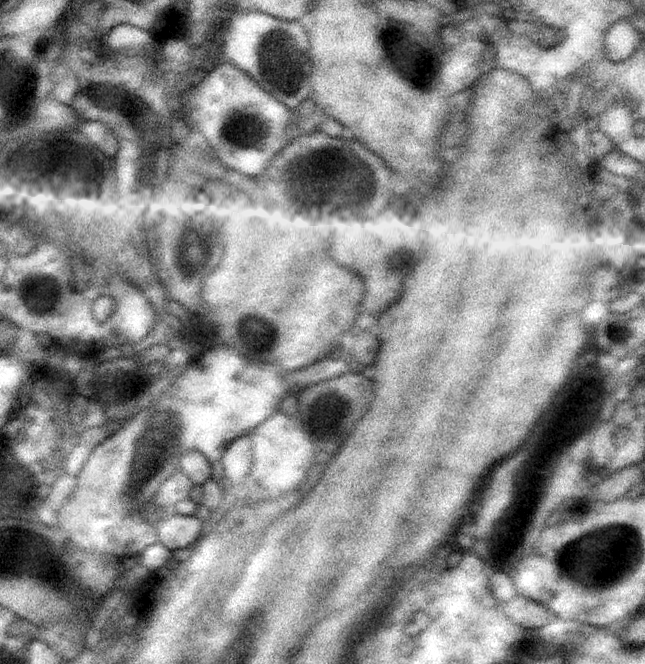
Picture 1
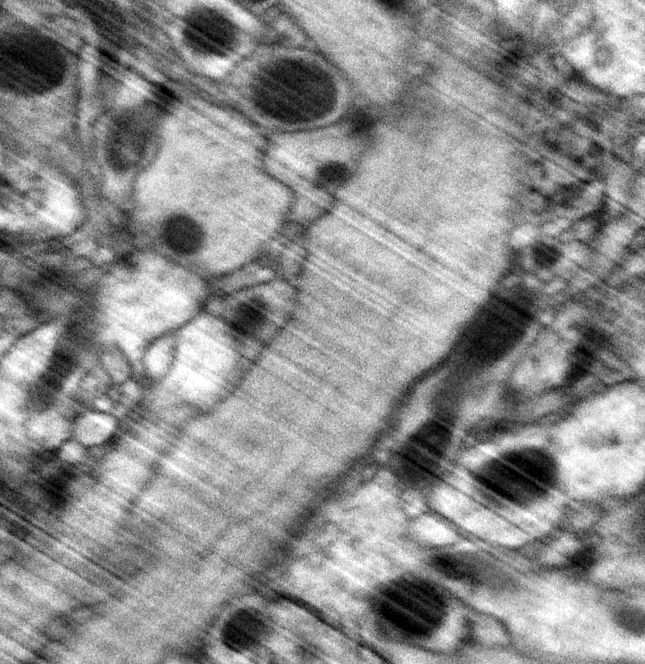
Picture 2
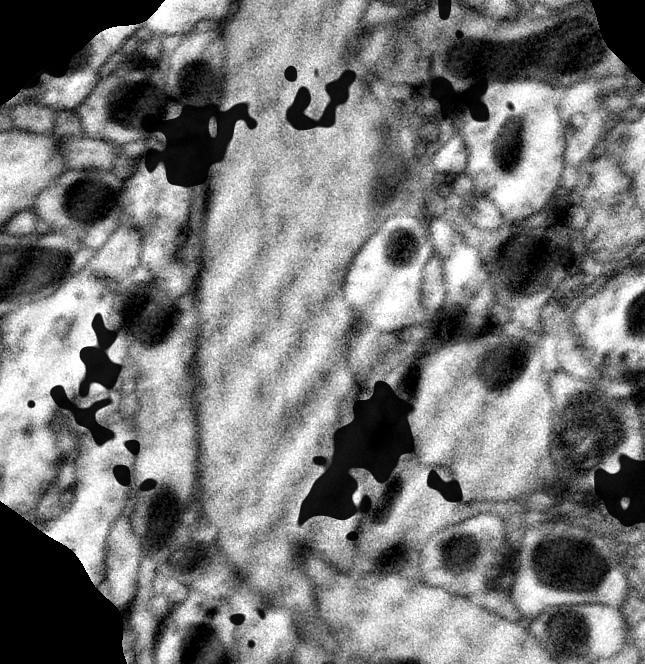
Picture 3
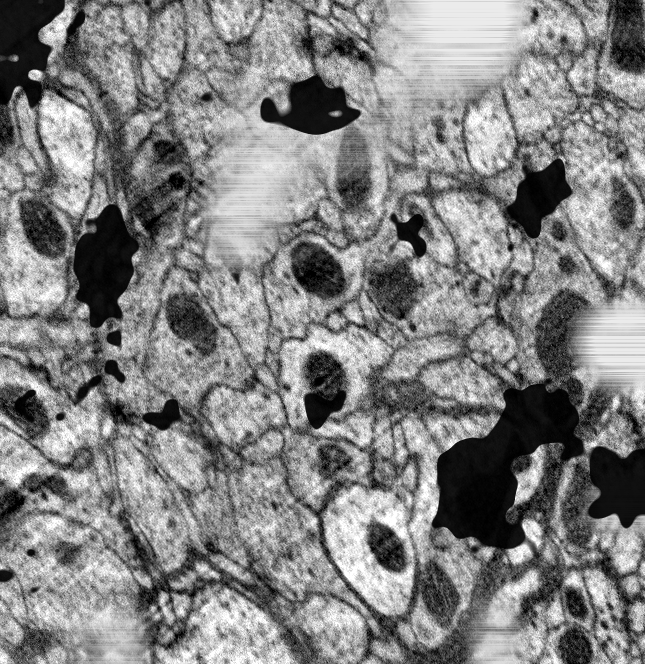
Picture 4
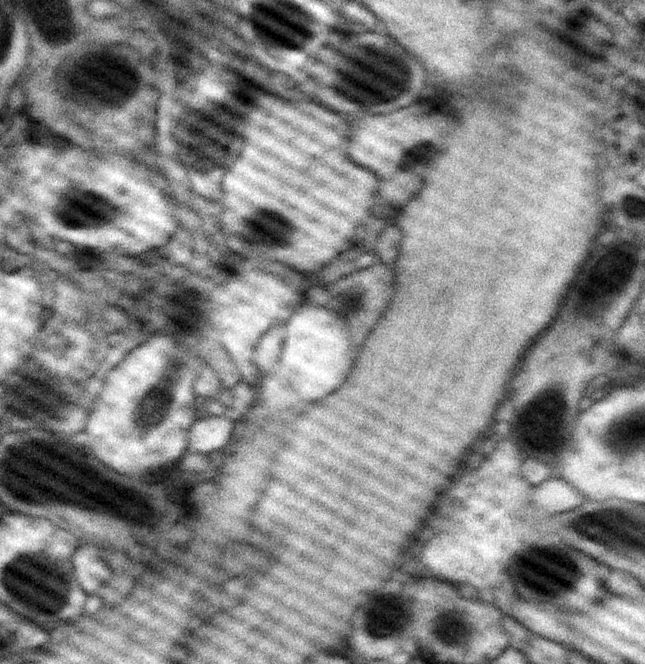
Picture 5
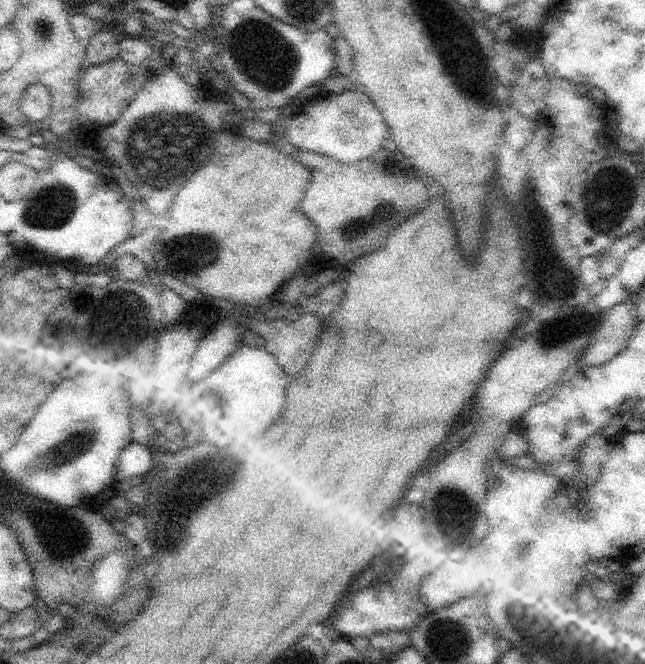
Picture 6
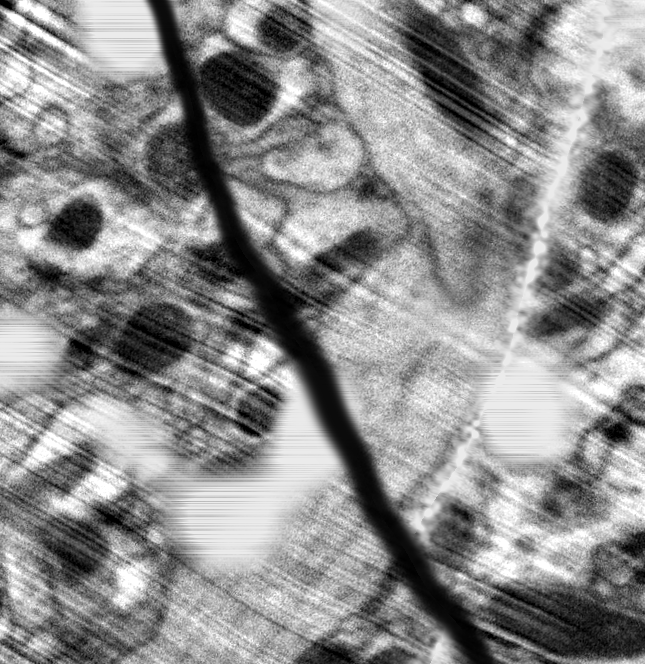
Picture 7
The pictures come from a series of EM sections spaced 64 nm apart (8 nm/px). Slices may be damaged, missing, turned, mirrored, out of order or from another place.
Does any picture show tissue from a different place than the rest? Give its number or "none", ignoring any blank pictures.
4

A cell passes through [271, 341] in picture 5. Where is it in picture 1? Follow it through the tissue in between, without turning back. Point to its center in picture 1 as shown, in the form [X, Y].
[238, 461]

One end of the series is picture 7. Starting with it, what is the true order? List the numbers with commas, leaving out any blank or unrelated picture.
7, 6, 3, 5, 2, 1

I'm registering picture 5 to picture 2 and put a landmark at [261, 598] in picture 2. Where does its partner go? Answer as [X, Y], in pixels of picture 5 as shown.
[397, 582]

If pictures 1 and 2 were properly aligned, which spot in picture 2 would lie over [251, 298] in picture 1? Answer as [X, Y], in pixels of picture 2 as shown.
[182, 200]

